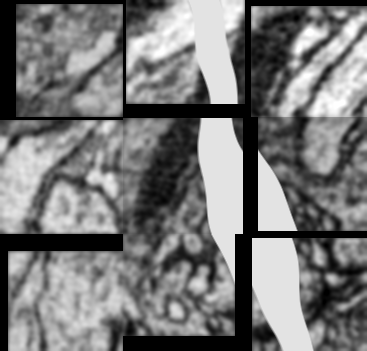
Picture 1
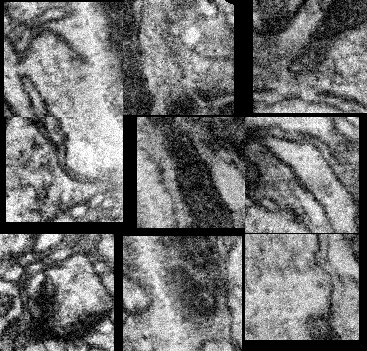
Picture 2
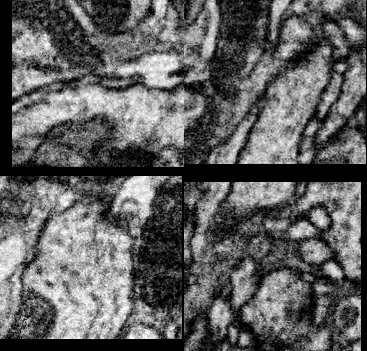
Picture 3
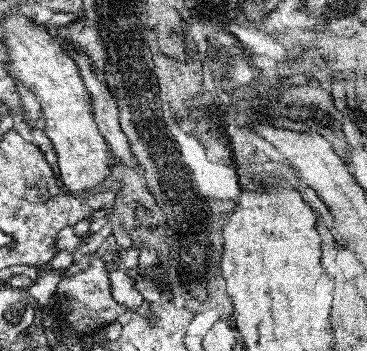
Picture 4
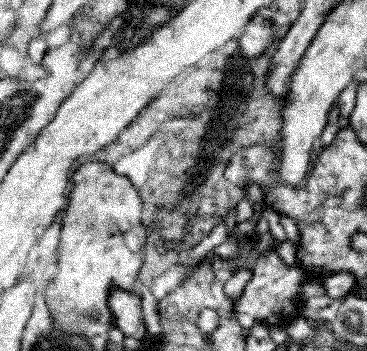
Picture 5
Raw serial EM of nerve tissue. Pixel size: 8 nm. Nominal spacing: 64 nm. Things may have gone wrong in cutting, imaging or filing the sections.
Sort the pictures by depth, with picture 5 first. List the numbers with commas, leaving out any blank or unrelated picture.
5, 1, 4, 2, 3

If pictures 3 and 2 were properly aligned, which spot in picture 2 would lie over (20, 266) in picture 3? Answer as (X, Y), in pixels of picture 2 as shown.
(337, 273)

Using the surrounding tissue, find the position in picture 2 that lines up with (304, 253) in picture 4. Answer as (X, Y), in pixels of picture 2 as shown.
(297, 248)

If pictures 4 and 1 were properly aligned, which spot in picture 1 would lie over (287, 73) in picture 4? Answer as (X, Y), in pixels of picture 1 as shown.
(72, 81)

